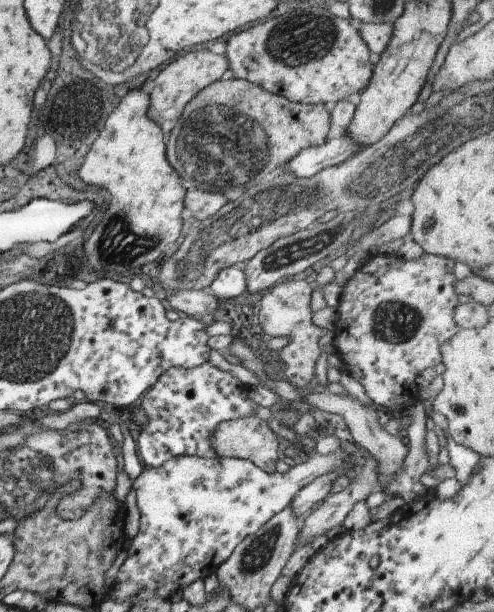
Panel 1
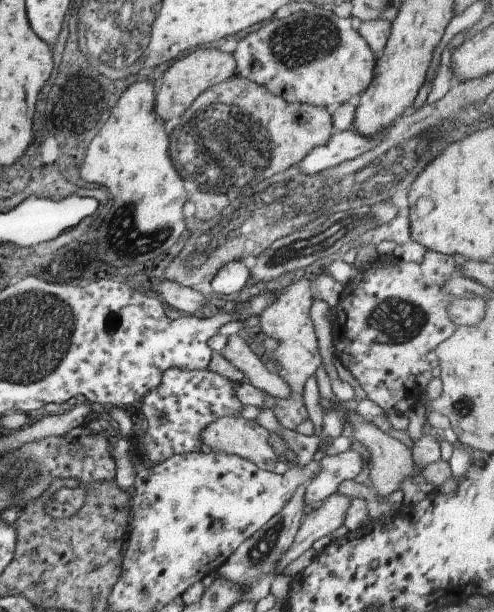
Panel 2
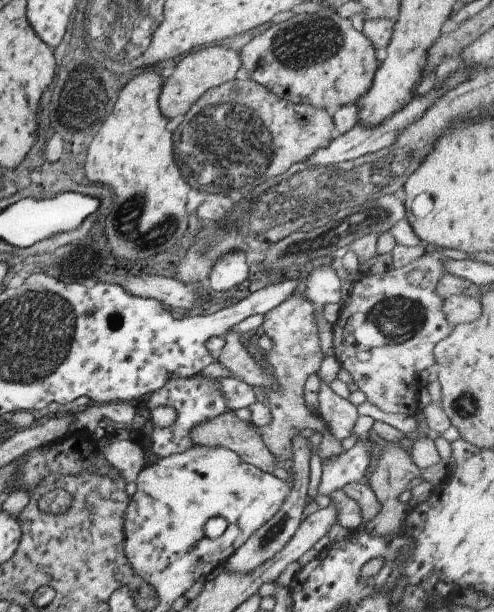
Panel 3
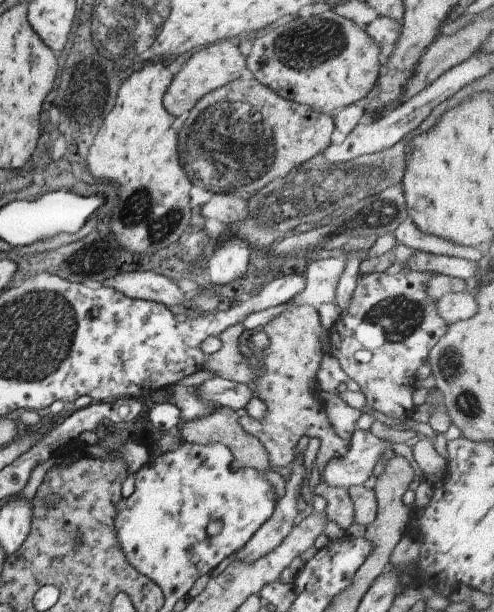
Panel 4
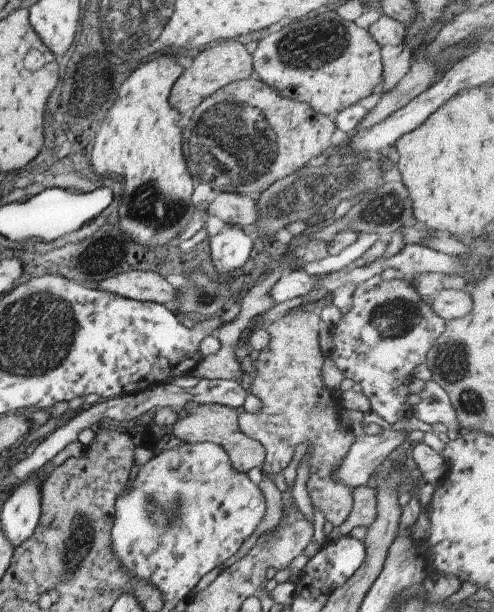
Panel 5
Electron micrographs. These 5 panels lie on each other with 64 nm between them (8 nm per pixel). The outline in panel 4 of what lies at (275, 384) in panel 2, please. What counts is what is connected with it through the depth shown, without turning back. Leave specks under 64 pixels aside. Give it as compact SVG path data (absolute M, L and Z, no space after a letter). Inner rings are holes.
M237 322L217 335L222 346L218 352L207 356L202 370L210 370L216 377L222 377L229 381L244 384L248 384L250 381L255 382L259 372L251 370L246 358L244 358L245 348L238 344L243 330L242 322Z

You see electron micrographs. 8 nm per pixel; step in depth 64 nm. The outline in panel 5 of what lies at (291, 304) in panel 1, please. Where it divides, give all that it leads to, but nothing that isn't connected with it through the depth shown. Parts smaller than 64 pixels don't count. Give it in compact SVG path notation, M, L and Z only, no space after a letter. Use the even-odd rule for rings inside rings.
M294 310L265 325L271 341L253 363L256 369L249 389L261 400L262 408L253 415L240 413L239 427L265 448L266 458L261 466L264 477L281 473L290 464L296 446L306 444L310 455L308 496L315 510L320 510L326 520L339 527L348 520L354 488L339 483L332 474L343 463L357 438L350 427L341 425L342 400L338 395L328 394L322 379L322 366L328 356L321 351L319 343L321 323L316 313Z

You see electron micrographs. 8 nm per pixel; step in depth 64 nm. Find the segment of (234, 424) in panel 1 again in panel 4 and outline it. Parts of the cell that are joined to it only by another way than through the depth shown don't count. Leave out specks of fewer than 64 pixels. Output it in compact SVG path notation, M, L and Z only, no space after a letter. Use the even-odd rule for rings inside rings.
M220 406L210 411L206 416L184 421L179 426L179 434L184 442L188 443L198 443L201 445L206 443L222 443L231 450L233 454L233 467L235 469L247 468L264 472L270 470L269 454L264 445L255 436L248 434L242 428L239 419L235 410Z

